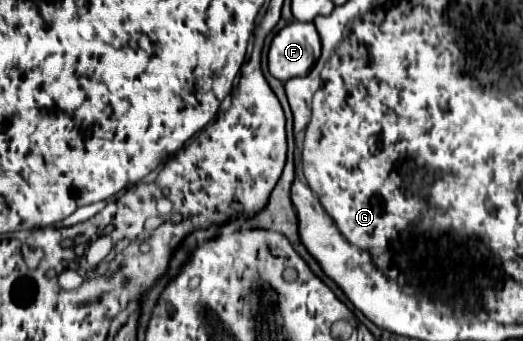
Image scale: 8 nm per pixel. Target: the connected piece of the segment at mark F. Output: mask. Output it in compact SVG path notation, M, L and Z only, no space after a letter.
M291 22L271 42L269 72L287 82L295 76L307 76L321 54L321 40L313 22Z

